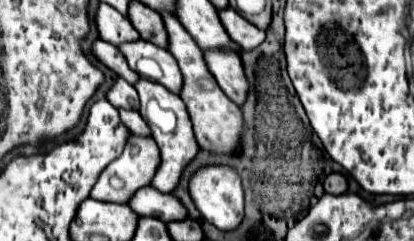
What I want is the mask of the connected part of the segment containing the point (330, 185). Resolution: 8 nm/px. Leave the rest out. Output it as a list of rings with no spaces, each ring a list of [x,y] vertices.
[[[331,173],[325,183],[325,193],[331,193],[331,195],[343,195],[347,191],[347,179],[341,175],[341,173]]]

